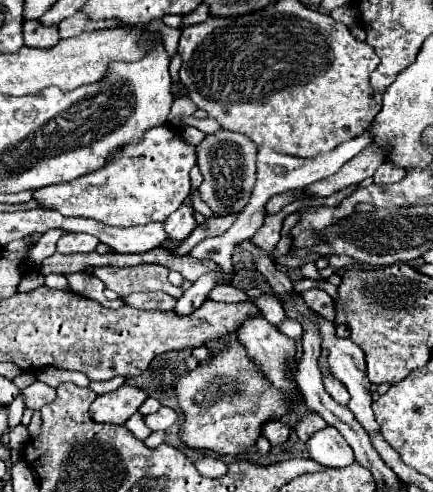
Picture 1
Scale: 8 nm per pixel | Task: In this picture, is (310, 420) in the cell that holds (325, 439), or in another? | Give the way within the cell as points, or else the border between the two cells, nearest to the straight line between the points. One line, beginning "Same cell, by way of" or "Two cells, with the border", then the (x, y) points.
Two cells, with the border (307, 443), (308, 440), (314, 434), (316, 434), (317, 431), (323, 430), (327, 425)

